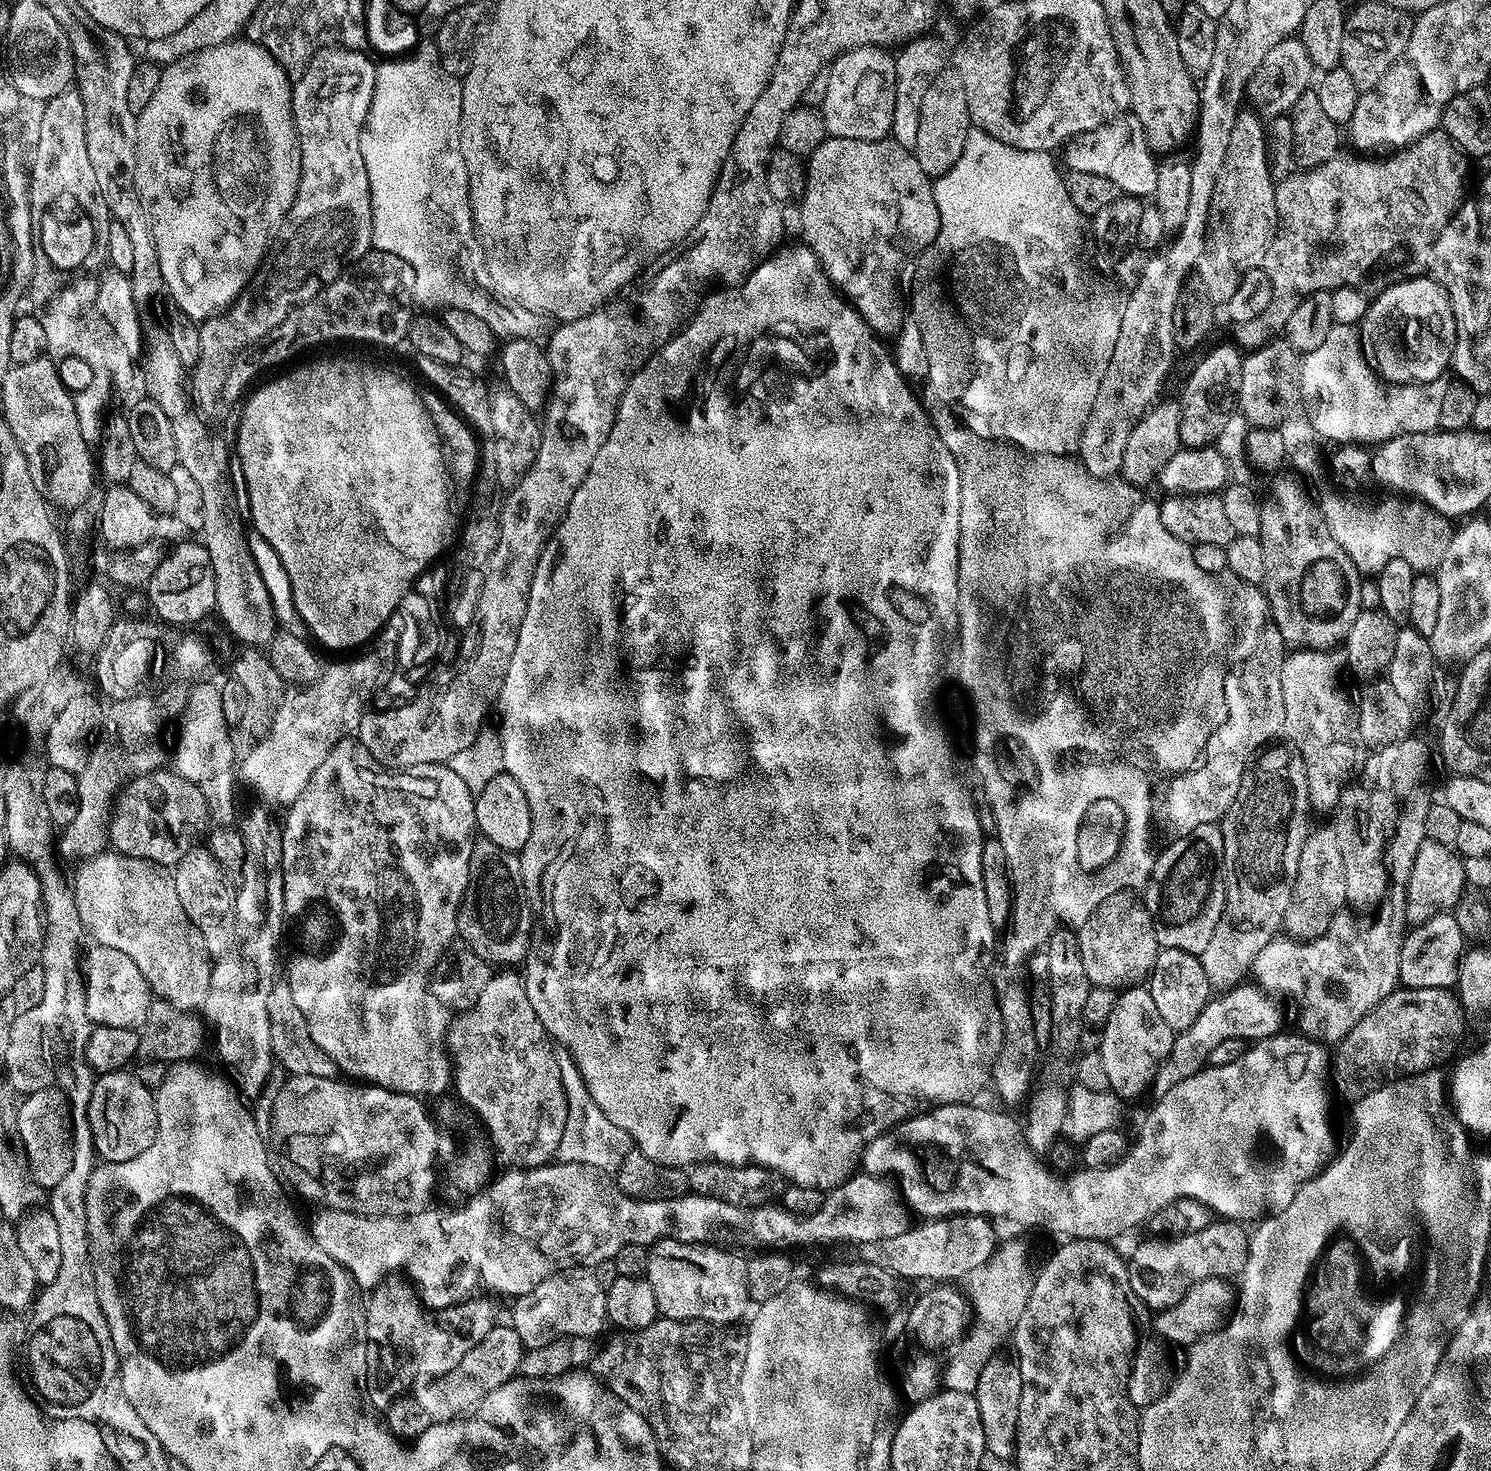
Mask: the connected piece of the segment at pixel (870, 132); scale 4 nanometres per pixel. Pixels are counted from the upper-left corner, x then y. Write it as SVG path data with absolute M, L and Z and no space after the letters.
M862 46L844 52L826 69L826 98L822 98L818 109L824 120L824 130L834 138L855 140L883 140L892 131L893 85L896 84L896 62L887 48Z

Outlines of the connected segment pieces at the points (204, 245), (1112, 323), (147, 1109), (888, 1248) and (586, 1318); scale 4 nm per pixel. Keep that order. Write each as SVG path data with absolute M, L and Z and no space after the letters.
M237 38L227 40L218 46L210 46L203 48L197 52L186 54L182 58L178 58L173 64L166 64L161 67L160 77L158 78L158 86L154 89L154 94L150 97L150 102L146 102L146 110L142 110L136 118L136 169L134 170L134 178L136 179L136 189L140 195L140 201L144 207L144 212L148 216L148 229L152 231L154 238L154 246L158 250L158 266L162 266L162 278L164 279L164 287L167 295L172 295L172 300L179 311L184 312L191 320L203 322L209 318L215 317L217 314L223 313L228 305L239 296L240 291L247 286L256 269L259 268L261 260L264 259L269 247L270 237L279 228L280 223L284 221L284 216L290 210L290 206L294 202L294 194L298 194L298 182L300 181L300 161L298 159L298 145L296 142L296 127L294 126L294 118L290 115L290 103L292 101L292 85L293 81L288 79L284 72L284 68L269 54L265 48L256 44L253 40L247 38Z
M972 130L972 131L969 131L969 132L968 132L968 133L967 133L967 135L965 135L965 138L964 138L964 145L963 145L963 146L962 146L962 154L961 154L961 155L960 155L960 157L959 157L959 158L958 158L958 162L954 162L954 166L950 166L950 170L949 170L949 171L948 171L948 173L947 173L947 174L945 174L945 176L937 176L937 177L935 177L935 180L934 180L934 183L933 183L933 186L932 186L932 193L933 193L933 194L934 194L934 198L935 198L935 199L936 199L936 205L937 205L937 206L938 206L938 214L939 214L939 215L940 215L940 229L939 229L939 230L938 230L938 234L937 234L937 235L936 235L936 237L935 237L935 238L934 238L934 242L933 242L933 243L932 243L932 244L931 244L931 246L930 246L930 247L928 247L928 248L925 248L925 249L924 249L924 251L923 251L923 252L921 252L921 253L920 253L920 255L919 255L919 257L918 257L918 259L917 259L917 260L916 260L916 261L915 261L915 264L916 264L916 263L917 263L917 264L916 264L916 273L914 273L914 274L913 274L913 276L912 276L912 304L911 304L911 300L910 300L910 316L911 316L911 319L913 319L913 320L915 320L915 321L916 321L916 325L917 325L917 326L918 326L918 330L919 330L919 331L920 331L920 334L921 334L921 336L922 336L922 346L923 346L923 347L924 347L924 353L925 353L925 354L926 354L926 362L927 362L927 363L928 363L928 374L927 374L927 377L926 377L926 383L928 383L928 384L929 384L929 386L930 386L930 387L932 387L932 392L933 392L933 394L934 394L934 395L936 395L936 397L935 397L935 399L936 399L936 400L937 400L937 401L939 401L939 403L941 403L941 404L943 404L943 405L944 405L944 407L945 407L945 408L948 408L948 409L949 409L949 410L950 410L950 411L952 411L952 414L953 414L953 416L955 416L955 417L956 417L956 419L957 419L957 420L959 420L959 421L960 421L960 423L961 423L961 424L963 424L963 425L964 425L964 427L966 427L966 428L968 428L968 429L969 429L969 430L970 430L970 431L972 431L972 432L973 432L973 433L974 433L974 434L978 434L978 435L979 435L979 436L981 436L981 437L982 437L982 438L986 438L986 439L987 439L987 440L1003 440L1003 441L1004 441L1004 443L1006 443L1006 444L1013 444L1013 446L1014 446L1014 447L1016 447L1016 448L1021 448L1021 450L1023 450L1023 451L1024 451L1024 452L1033 452L1033 453L1034 453L1034 454L1050 454L1050 455L1051 455L1051 456L1066 456L1066 455L1069 455L1069 454L1072 454L1072 453L1075 453L1075 452L1076 452L1076 451L1077 451L1077 449L1079 449L1079 446L1080 446L1080 439L1081 439L1081 438L1082 438L1082 430L1083 430L1083 429L1084 429L1084 427L1085 427L1085 426L1086 426L1086 418L1090 418L1090 406L1094 406L1094 397L1095 397L1095 395L1097 395L1097 394L1098 394L1098 382L1102 382L1102 374L1106 374L1106 366L1110 366L1110 354L1114 354L1114 342L1118 342L1118 326L1119 326L1119 325L1120 325L1120 309L1121 309L1121 307L1122 307L1122 304L1121 304L1121 301L1120 301L1120 300L1119 300L1119 299L1118 299L1118 300L1117 300L1117 301L1116 301L1116 296L1115 296L1115 294L1114 294L1114 293L1112 293L1112 288L1111 288L1111 286L1110 286L1110 285L1108 285L1108 284L1107 284L1107 282L1106 282L1106 281L1104 281L1104 280L1107 280L1107 279L1105 279L1105 277L1104 277L1104 276L1103 276L1103 275L1101 275L1101 273L1099 273L1099 272L1097 272L1097 271L1096 271L1096 269L1095 269L1095 267L1094 267L1094 264L1093 264L1093 261L1092 261L1092 260L1091 260L1091 259L1089 259L1089 257L1088 257L1088 260L1087 260L1087 258L1086 258L1086 257L1084 257L1084 240L1085 240L1085 244L1086 244L1086 220L1085 220L1085 217L1083 217L1083 216L1081 216L1081 214L1080 214L1080 212L1079 212L1079 210L1078 210L1078 209L1077 209L1077 208L1076 208L1076 207L1075 207L1075 206L1074 206L1074 202L1070 202L1070 200L1069 200L1069 198L1068 198L1068 196L1067 196L1067 195L1066 195L1066 194L1065 194L1065 192L1064 192L1064 181L1063 181L1063 179L1062 179L1062 172L1061 172L1061 169L1060 169L1060 168L1059 168L1059 167L1058 167L1058 164L1057 164L1057 168L1058 168L1058 169L1056 169L1056 164L1055 164L1055 162L1054 162L1054 161L1052 161L1052 160L1050 160L1050 159L1049 159L1049 158L1050 158L1050 156L1049 156L1049 155L1048 155L1048 154L1047 154L1047 153L1045 153L1045 152L1023 152L1023 151L1022 151L1022 150L1018 150L1018 149L1017 149L1017 148L1015 148L1015 147L1014 147L1014 146L1006 146L1006 145L1005 145L1005 144L1003 144L1003 143L1002 143L1002 142L998 142L998 141L997 141L997 140L995 140L995 138L993 138L993 136L988 136L988 135L987 135L987 134L985 134L985 133L984 133L984 132L981 132L981 131L979 131L979 130Z
M128 1070L97 1075L90 1094L88 1121L92 1131L92 1147L101 1161L110 1164L130 1162L130 1158L138 1158L138 1154L142 1154L142 1150L147 1150L150 1142L154 1142L156 1137L158 1114L153 1089L142 1086L142 1082L138 1082L136 1075Z
M950 1216L932 1218L921 1228L911 1227L898 1238L882 1238L859 1249L859 1259L876 1264L901 1281L907 1280L960 1280L978 1270L996 1251L998 1239L993 1221L987 1216Z
M568 1268L565 1272L559 1272L550 1278L546 1278L546 1282L534 1286L534 1290L530 1290L530 1294L515 1297L510 1309L512 1312L511 1327L518 1334L518 1338L522 1338L525 1349L541 1348L546 1346L546 1342L554 1342L563 1336L596 1338L596 1335L603 1328L606 1328L608 1319L606 1298L604 1297L602 1286L598 1286L598 1281L594 1279L594 1274L586 1268Z

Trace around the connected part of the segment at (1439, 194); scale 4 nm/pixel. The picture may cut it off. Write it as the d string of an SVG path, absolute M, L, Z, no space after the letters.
M1442 130L1427 132L1424 136L1417 137L1411 143L1403 145L1393 156L1388 156L1385 160L1363 160L1360 156L1342 156L1335 154L1328 160L1315 164L1303 170L1293 170L1283 177L1275 185L1274 203L1276 214L1274 217L1274 235L1269 239L1268 248L1260 258L1259 267L1264 268L1263 279L1268 279L1267 287L1273 293L1277 292L1280 296L1296 296L1308 298L1312 292L1324 292L1331 294L1335 288L1350 288L1360 294L1379 294L1392 284L1397 284L1403 280L1410 280L1413 276L1421 275L1422 268L1416 265L1416 260L1427 261L1432 254L1434 242L1440 237L1440 232L1453 219L1456 207L1460 204L1460 199L1464 196L1464 183L1468 180L1469 157L1461 152L1455 144Z

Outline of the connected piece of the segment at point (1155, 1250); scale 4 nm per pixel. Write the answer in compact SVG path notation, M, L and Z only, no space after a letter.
M1213 1222L1206 1230L1198 1230L1198 1234L1186 1234L1171 1238L1148 1238L1145 1244L1140 1244L1132 1252L1132 1260L1127 1261L1128 1277L1132 1287L1132 1295L1151 1310L1167 1310L1175 1306L1191 1288L1206 1278L1228 1280L1239 1277L1240 1271L1248 1261L1247 1231L1243 1232L1241 1225L1236 1222Z

